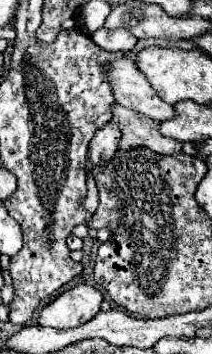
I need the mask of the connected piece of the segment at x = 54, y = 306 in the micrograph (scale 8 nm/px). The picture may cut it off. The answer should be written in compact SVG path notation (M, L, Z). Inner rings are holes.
M78 284L64 294L60 294L54 302L42 308L38 324L52 326L52 328L74 328L88 318L94 318L100 312L104 296L100 290L88 284Z

